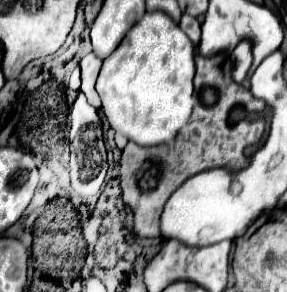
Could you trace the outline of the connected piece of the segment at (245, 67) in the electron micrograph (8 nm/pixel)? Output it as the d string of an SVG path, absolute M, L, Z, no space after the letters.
M245 40L245 42L241 42L241 44L233 50L233 64L235 64L235 68L233 68L233 80L235 80L237 84L241 84L241 82L247 78L249 68L251 68L251 62L253 62L251 44Z

